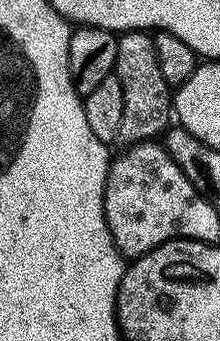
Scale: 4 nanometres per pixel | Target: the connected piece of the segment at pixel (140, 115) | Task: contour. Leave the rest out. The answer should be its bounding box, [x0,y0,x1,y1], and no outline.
[113,31,172,142]

